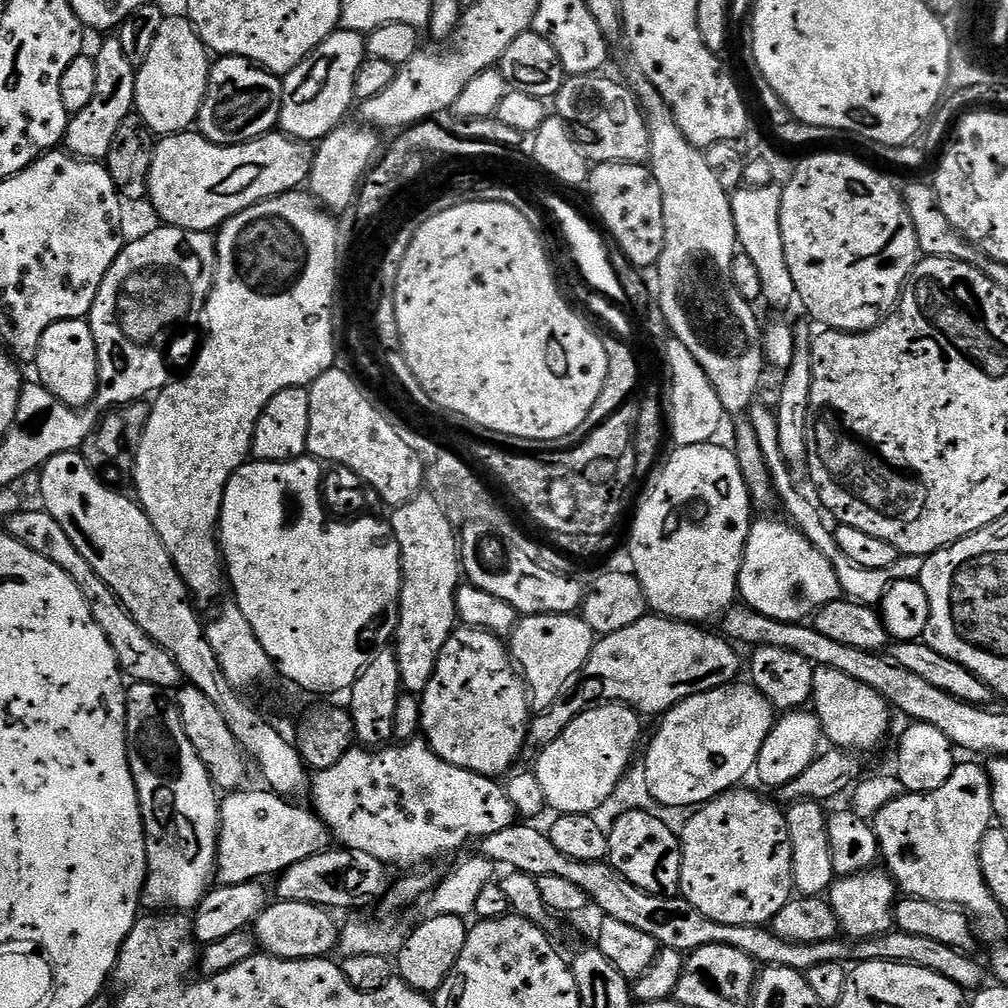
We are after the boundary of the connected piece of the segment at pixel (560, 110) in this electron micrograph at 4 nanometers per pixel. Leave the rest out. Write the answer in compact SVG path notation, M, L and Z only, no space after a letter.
M593 74L591 76L568 76L564 81L562 90L556 97L554 97L554 112L555 115L561 116L568 127L572 130L572 135L575 136L580 148L588 155L589 161L593 165L598 164L644 164L649 159L650 149L648 146L648 123L644 121L644 111L640 108L640 101L632 95L631 87L627 83L619 84L616 80L611 80L610 77L604 76L605 74Z

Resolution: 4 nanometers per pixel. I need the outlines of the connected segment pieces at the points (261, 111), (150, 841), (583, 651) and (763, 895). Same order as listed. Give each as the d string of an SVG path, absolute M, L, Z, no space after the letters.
M220 56L208 74L208 92L200 107L199 135L215 144L244 144L279 125L284 82L276 73L241 56Z
M153 684L127 685L126 730L128 731L128 761L140 799L140 813L144 819L148 877L140 895L140 903L149 913L168 914L173 910L195 910L208 895L210 877L216 870L216 851L220 841L220 800L218 789L198 758L198 750L190 746L182 726L180 711L165 689Z
M551 612L517 619L516 628L510 637L510 656L522 673L530 693L531 707L536 712L546 710L546 706L558 698L558 690L562 690L566 678L582 670L586 658L592 652L593 643L593 630L580 614L556 616Z
M737 786L724 792L721 796L716 796L706 804L701 804L691 813L692 816L684 824L684 832L679 833L680 845L682 846L682 874L680 875L679 895L690 902L706 918L714 918L714 922L722 922L730 926L742 926L743 924L763 924L767 925L786 906L788 900L793 899L794 885L792 883L792 847L790 846L790 834L788 833L788 818L782 811L781 805L775 799L767 800L764 796L759 796L756 792L744 788L748 786Z

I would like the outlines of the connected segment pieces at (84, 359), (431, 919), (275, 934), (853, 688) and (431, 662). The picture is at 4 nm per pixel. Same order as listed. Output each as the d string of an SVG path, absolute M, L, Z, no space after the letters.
M87 319L63 320L46 334L42 334L42 342L38 346L38 354L34 361L39 383L44 385L54 398L66 402L71 408L86 408L96 397L98 386L98 354L94 346L92 325Z
M429 915L427 919L405 935L404 945L394 957L394 968L399 979L414 990L434 994L442 982L446 982L450 970L454 970L454 962L458 962L458 954L462 954L462 946L466 946L469 925L462 916Z
M276 900L269 903L263 914L254 921L257 945L267 955L280 960L314 960L324 958L335 949L340 940L340 928L331 911L306 902Z
M817 667L814 671L811 703L816 704L814 715L820 720L820 727L829 745L853 754L868 752L884 740L888 732L890 705L879 693L862 682L840 673L830 667Z
M417 494L390 516L400 547L400 620L394 647L405 693L423 694L436 669L442 646L457 627L456 590L462 583L458 532L431 494Z

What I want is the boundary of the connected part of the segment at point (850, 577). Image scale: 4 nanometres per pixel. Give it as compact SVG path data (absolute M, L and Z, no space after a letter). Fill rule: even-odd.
M753 403L750 409L750 423L760 439L760 445L768 463L768 473L772 475L772 489L775 497L784 503L784 508L788 511L787 519L821 552L822 557L826 558L827 562L830 562L830 566L834 568L834 573L837 574L841 593L847 599L854 600L858 604L876 606L879 605L880 600L886 594L886 590L890 590L890 586L894 586L894 582L899 580L919 580L922 574L922 566L925 562L925 557L923 556L906 556L902 554L894 562L894 566L883 568L882 570L866 570L866 566L858 566L858 562L850 562L850 558L846 558L846 554L838 546L835 531L831 527L827 528L820 521L820 516L822 517L821 509L813 501L812 505L796 489L796 480L792 477L795 476L793 469L789 468L788 463L782 458L782 450L778 450L776 413L769 405L767 408L766 405L760 403Z

